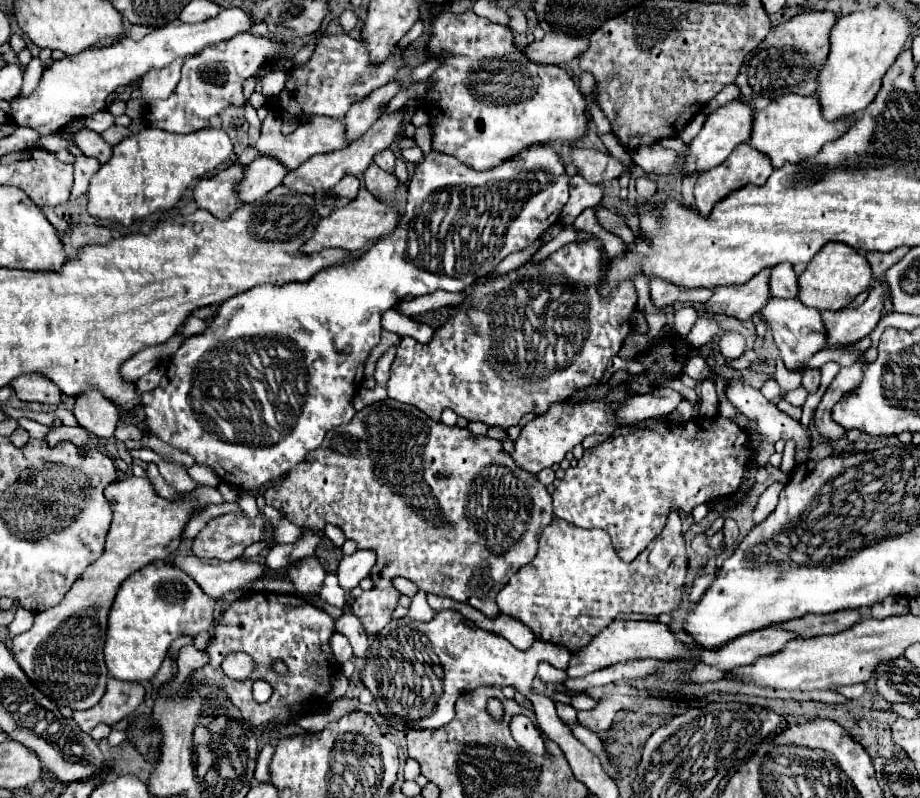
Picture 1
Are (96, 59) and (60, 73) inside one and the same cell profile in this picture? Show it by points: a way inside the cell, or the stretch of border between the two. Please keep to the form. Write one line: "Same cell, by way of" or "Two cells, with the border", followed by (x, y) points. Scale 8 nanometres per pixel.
Same cell, by way of (78, 69)

